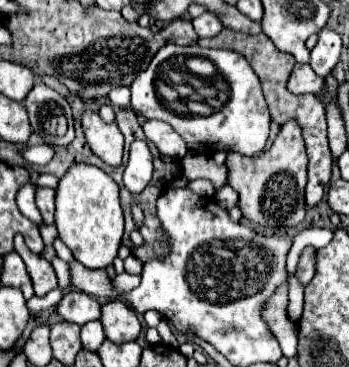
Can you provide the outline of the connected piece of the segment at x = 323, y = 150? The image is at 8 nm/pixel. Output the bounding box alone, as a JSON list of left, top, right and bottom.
[198,28,332,208]

